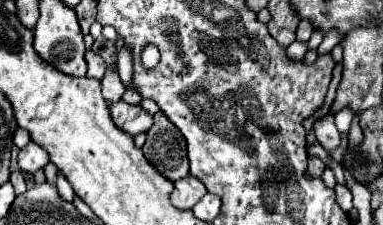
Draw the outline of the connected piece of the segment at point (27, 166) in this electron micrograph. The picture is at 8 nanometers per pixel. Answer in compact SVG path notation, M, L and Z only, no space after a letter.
M30 141L24 149L20 149L20 155L18 155L18 165L22 171L38 171L42 169L44 165L48 163L48 153L44 147L40 147L38 143Z

